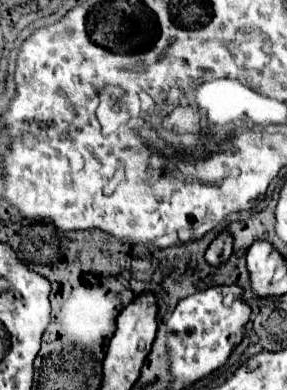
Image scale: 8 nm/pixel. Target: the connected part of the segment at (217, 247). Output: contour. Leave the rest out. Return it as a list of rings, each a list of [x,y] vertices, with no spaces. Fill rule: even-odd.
[[[228,232],[216,236],[216,240],[206,250],[206,262],[210,266],[224,264],[230,258],[230,248],[232,248],[232,236]]]

